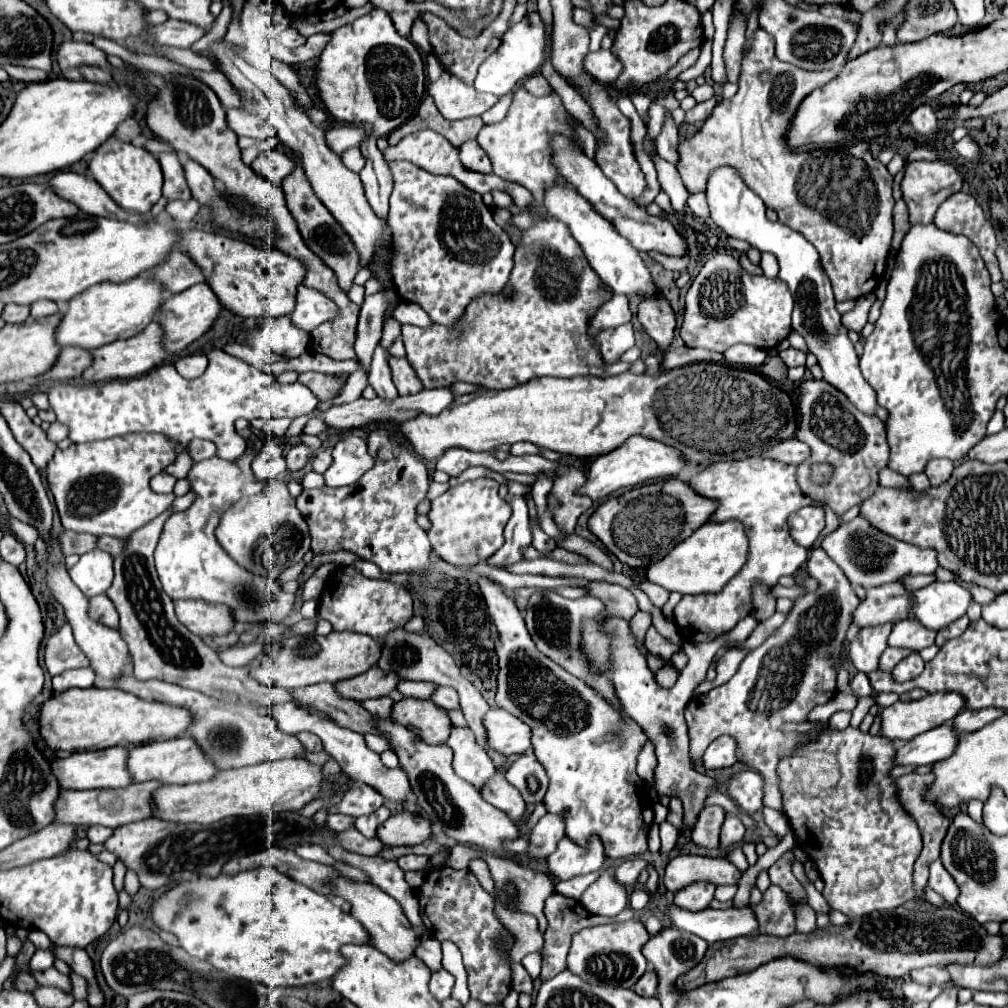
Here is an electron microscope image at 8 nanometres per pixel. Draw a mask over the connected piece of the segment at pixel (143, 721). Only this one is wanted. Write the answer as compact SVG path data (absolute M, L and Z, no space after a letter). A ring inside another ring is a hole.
M70 688L62 694L52 694L38 712L40 736L54 752L104 750L110 746L140 746L154 740L176 738L186 732L190 714L184 708L174 708L160 702L146 702L120 688Z

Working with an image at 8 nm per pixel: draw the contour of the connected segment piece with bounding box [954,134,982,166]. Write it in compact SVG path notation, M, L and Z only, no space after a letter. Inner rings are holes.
M968 134L966 138L962 138L960 142L956 142L954 148L956 148L956 152L958 152L964 160L968 160L970 164L976 164L976 166L980 164L980 160L982 160L982 156L980 156L980 146L976 144L974 138L970 138L970 134Z

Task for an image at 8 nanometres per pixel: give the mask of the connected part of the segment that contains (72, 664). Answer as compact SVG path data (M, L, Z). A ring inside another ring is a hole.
M64 624L56 634L52 634L46 640L44 662L52 676L62 674L64 670L88 666L86 656L82 656L82 650L78 648L78 644L74 640L70 624Z

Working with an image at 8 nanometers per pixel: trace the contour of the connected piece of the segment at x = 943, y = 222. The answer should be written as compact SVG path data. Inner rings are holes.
M958 192L950 196L936 212L934 224L940 230L970 238L980 250L980 256L990 272L992 283L1002 280L999 263L994 256L994 250L998 246L995 226L972 195Z

